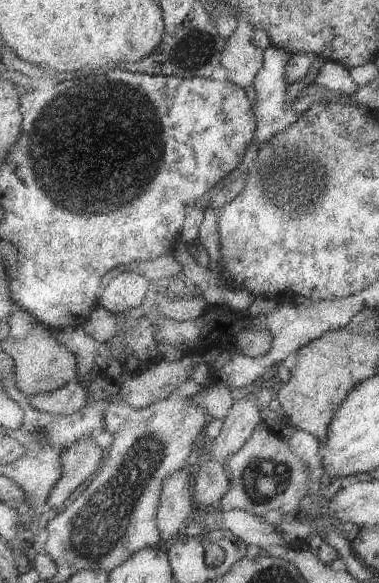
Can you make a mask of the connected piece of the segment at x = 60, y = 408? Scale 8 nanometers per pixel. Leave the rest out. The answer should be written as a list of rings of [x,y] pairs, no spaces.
[[[73,381],[61,390],[32,397],[32,405],[54,415],[77,414],[87,406],[89,398],[91,394],[85,384]]]

